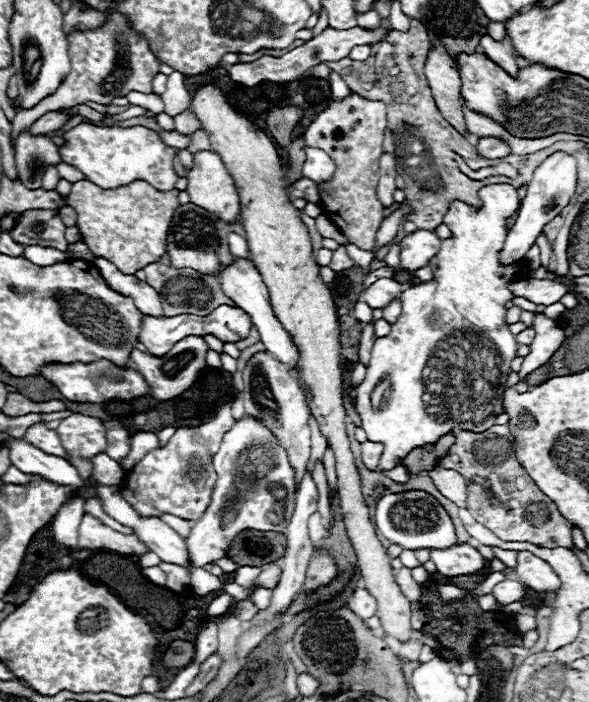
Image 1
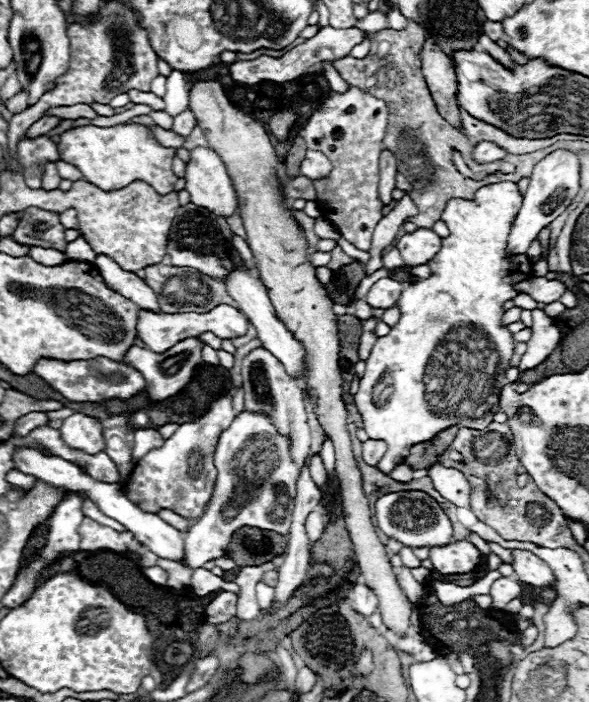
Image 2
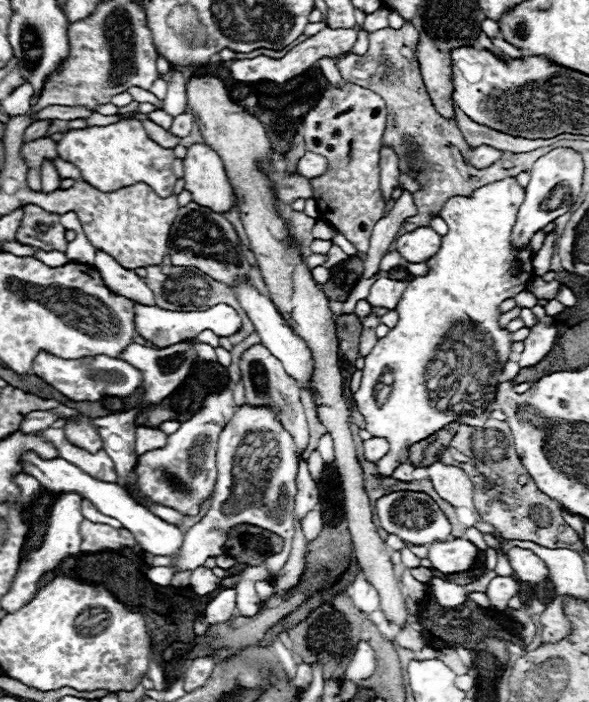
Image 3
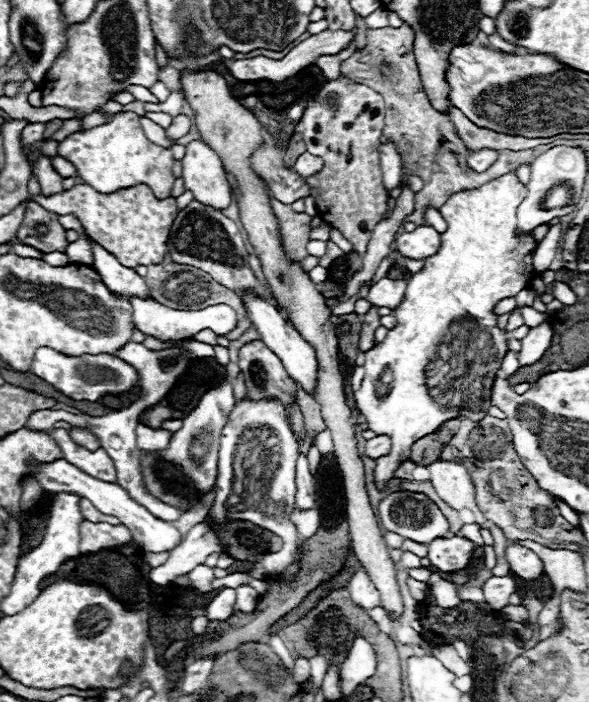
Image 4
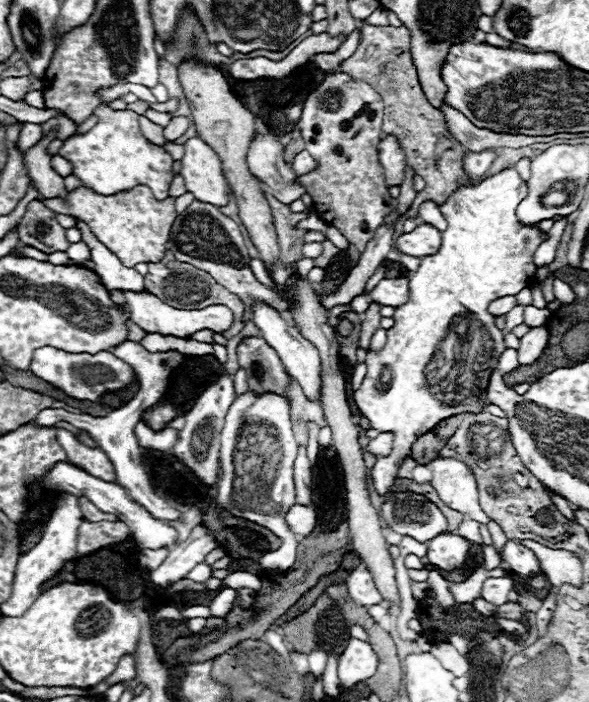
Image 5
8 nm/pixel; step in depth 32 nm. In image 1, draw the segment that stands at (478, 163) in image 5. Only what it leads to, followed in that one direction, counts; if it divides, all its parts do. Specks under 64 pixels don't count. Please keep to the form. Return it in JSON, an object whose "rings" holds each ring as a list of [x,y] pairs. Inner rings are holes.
{"rings":[[[496,136],[480,138],[476,148],[478,148],[478,152],[480,152],[482,156],[488,156],[488,158],[504,158],[504,156],[510,154],[510,146],[508,146],[504,140],[496,138]]]}

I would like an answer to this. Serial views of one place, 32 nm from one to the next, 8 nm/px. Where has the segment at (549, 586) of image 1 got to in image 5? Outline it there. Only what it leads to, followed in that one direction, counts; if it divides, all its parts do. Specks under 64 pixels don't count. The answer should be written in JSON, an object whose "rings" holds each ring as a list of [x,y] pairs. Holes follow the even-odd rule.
{"rings":[[[514,540],[506,542],[506,546],[502,550],[502,558],[508,564],[508,568],[512,572],[516,572],[518,576],[532,578],[532,576],[540,574],[540,562],[538,562],[536,554]]]}

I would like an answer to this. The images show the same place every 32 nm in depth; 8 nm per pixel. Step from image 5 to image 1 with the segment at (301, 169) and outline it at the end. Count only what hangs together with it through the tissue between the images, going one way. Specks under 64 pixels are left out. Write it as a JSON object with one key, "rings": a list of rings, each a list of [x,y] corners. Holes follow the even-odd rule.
{"rings":[[[306,148],[306,162],[302,166],[304,178],[308,178],[316,184],[322,184],[322,182],[328,182],[334,176],[334,170],[336,170],[336,164],[324,150]]]}

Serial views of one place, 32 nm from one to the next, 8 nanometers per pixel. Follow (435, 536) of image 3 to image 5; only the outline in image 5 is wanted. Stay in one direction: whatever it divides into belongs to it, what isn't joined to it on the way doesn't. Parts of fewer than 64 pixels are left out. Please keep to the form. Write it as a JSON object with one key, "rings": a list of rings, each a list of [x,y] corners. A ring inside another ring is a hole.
{"rings":[[[414,492],[390,494],[380,508],[380,516],[388,528],[418,542],[430,542],[434,536],[448,532],[448,522],[438,506]]]}

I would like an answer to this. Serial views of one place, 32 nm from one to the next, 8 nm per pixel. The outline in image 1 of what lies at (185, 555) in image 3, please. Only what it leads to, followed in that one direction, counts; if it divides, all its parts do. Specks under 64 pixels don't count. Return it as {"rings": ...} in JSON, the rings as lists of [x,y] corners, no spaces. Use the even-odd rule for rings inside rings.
{"rings":[[[250,416],[234,422],[234,426],[224,434],[220,450],[214,456],[214,470],[216,486],[212,492],[212,502],[186,538],[194,568],[202,568],[224,558],[234,538],[244,530],[284,532],[294,512],[294,468],[288,464],[286,452],[276,442],[272,432],[262,428]],[[274,482],[282,494],[278,498],[274,498],[268,490]]]}

